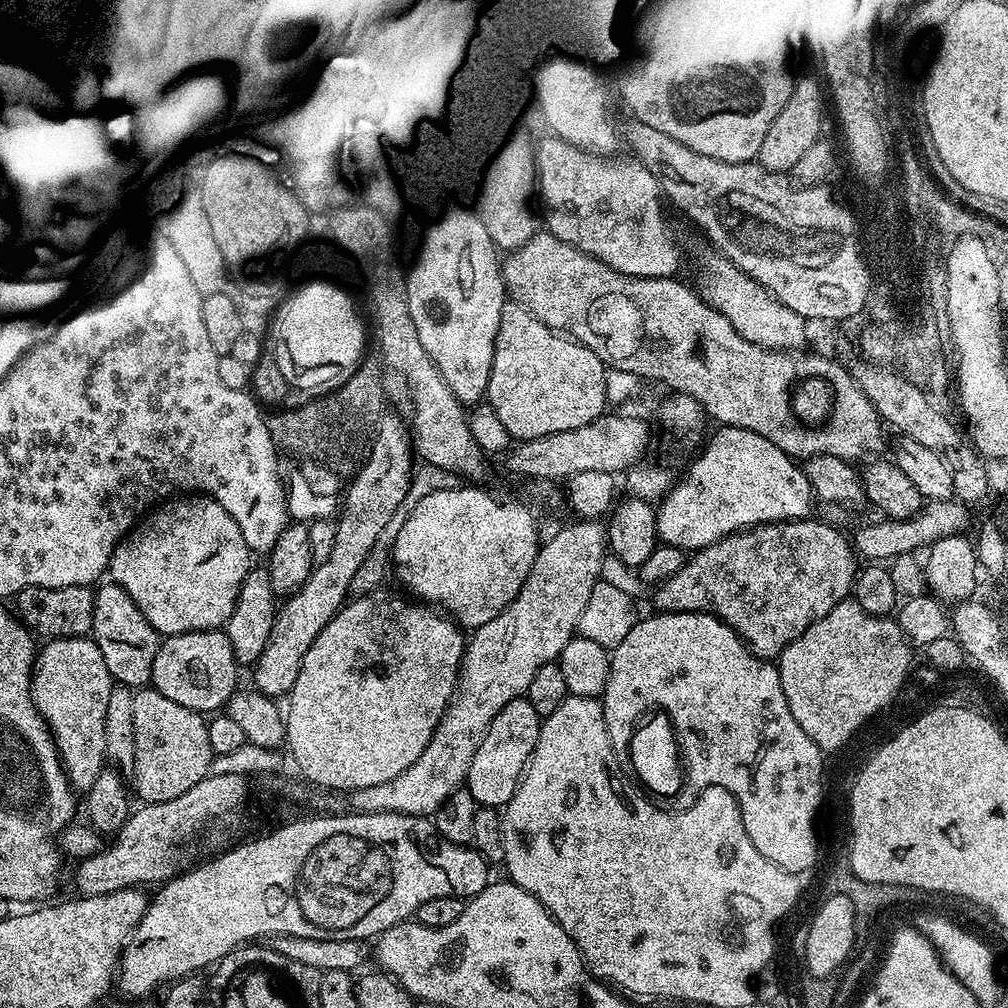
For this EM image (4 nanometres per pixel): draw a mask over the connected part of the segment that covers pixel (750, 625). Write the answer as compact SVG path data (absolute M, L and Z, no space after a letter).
M816 519L758 524L700 549L674 578L665 580L655 589L655 607L661 612L708 612L717 616L740 635L755 656L775 661L814 621L834 610L838 602L849 599L856 583L858 556L849 537Z

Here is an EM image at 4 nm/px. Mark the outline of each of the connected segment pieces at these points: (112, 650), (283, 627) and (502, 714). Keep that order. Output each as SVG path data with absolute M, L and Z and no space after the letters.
M114 582L107 583L101 583L95 591L91 639L96 641L98 650L102 650L102 658L106 658L106 670L110 670L117 685L127 685L132 690L145 687L156 668L156 655L162 637L154 630L154 626L150 626L150 622L146 622L142 610L138 610L134 598L130 598L125 588Z
M396 450L388 460L388 468L376 466L371 472L360 476L359 483L347 492L346 503L335 523L336 537L328 560L324 564L316 564L307 583L295 595L287 597L279 609L270 642L254 665L256 673L252 680L256 683L253 684L255 691L273 698L287 697L292 691L302 658L306 658L306 650L314 646L314 638L322 634L326 625L344 607L352 592L355 574L376 544L385 539L384 531L397 523L401 515L398 506L401 497L405 496L405 484L410 484L408 464L406 454Z
M526 698L511 700L494 714L494 722L490 722L490 730L486 730L486 738L482 738L482 746L474 753L474 758L470 762L466 787L468 792L476 799L477 805L482 808L503 809L504 805L510 802L510 798L516 793L516 787L520 785L520 778L528 766L528 760L532 757L534 746L540 737L540 725L542 717L534 706Z

